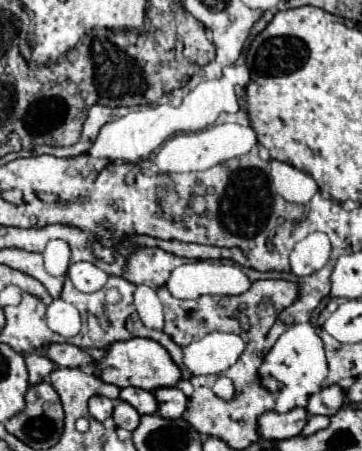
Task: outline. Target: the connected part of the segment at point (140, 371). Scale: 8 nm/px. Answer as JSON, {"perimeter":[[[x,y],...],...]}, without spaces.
{"perimeter":[[[131,338],[127,342],[115,342],[107,348],[107,356],[95,362],[97,374],[103,382],[115,384],[119,388],[135,386],[153,392],[155,388],[171,388],[181,380],[181,370],[169,356],[169,352],[151,338]]]}

